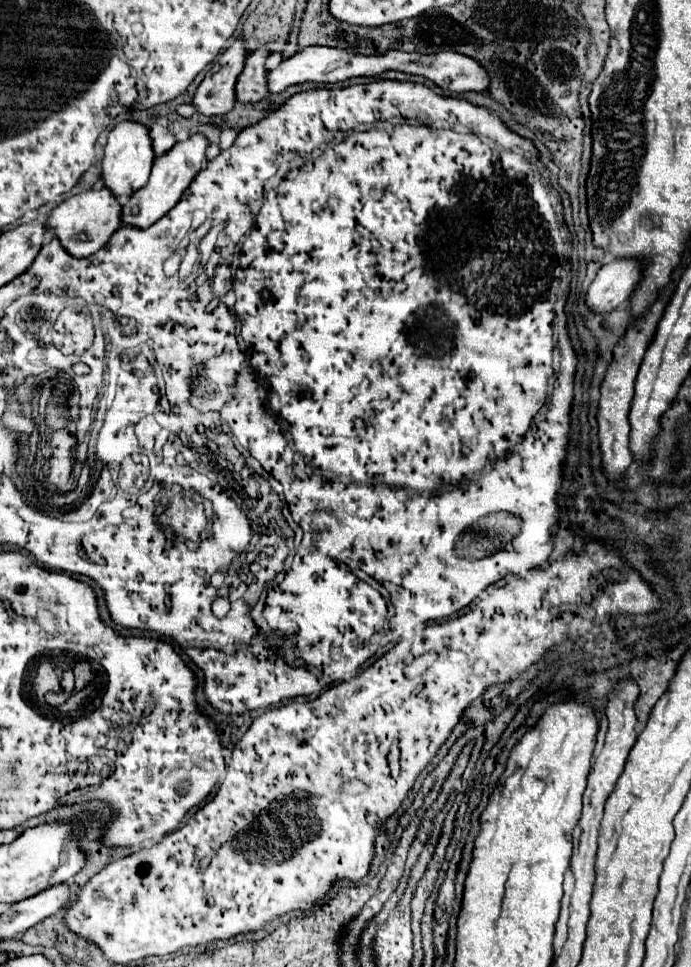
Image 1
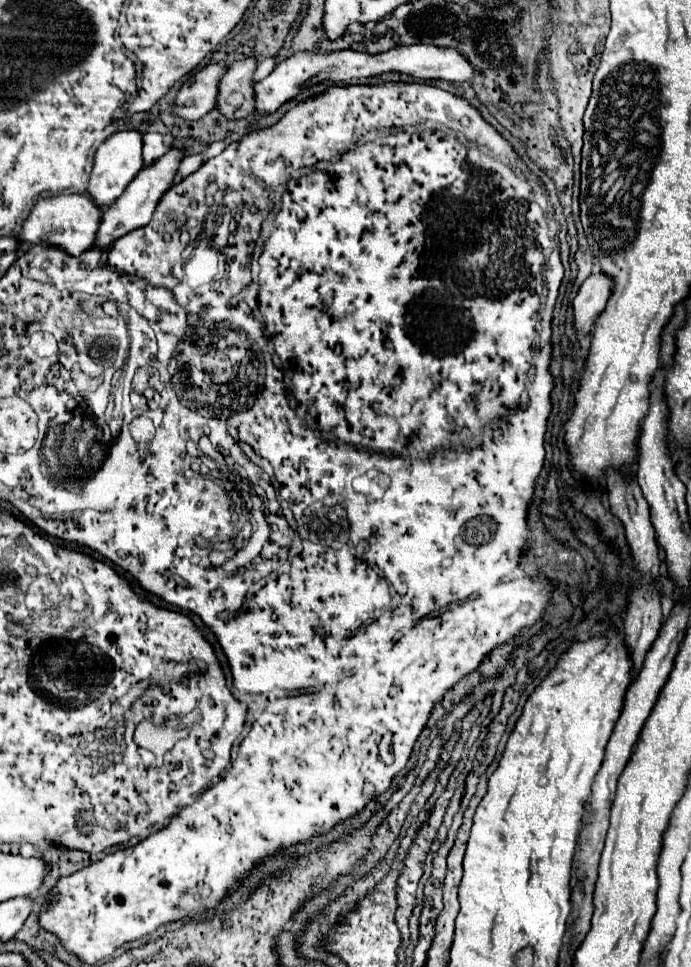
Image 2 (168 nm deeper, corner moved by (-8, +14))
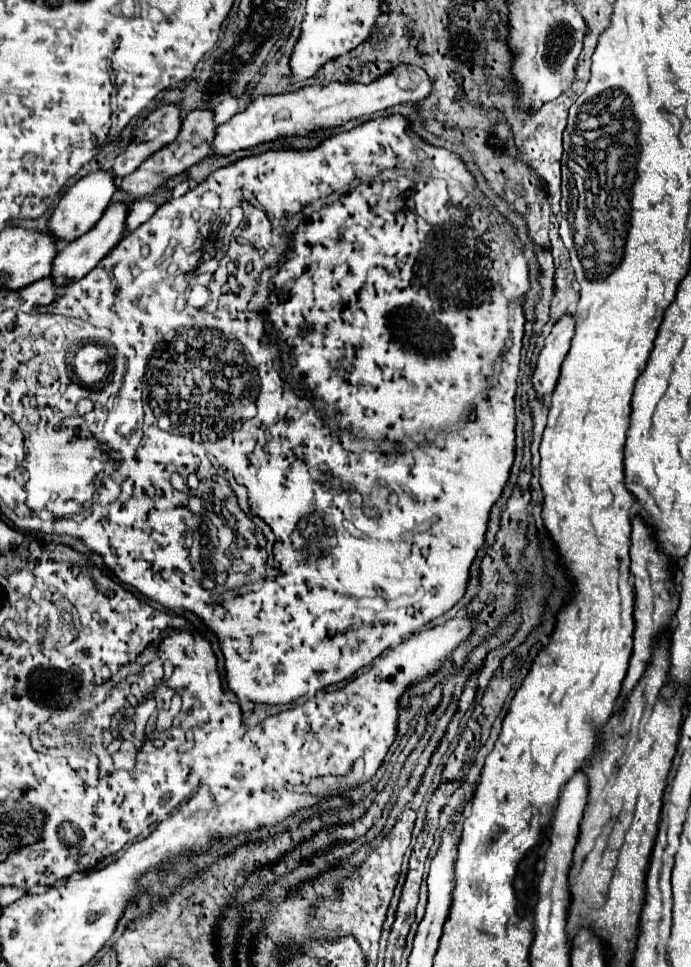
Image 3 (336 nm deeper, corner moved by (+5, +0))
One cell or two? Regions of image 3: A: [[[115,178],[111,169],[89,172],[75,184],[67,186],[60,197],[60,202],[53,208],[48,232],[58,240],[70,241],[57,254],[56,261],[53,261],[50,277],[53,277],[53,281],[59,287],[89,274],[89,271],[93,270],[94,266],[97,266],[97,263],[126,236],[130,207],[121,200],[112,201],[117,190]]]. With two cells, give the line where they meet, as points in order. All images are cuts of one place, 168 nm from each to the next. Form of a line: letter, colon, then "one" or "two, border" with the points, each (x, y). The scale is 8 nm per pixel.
A: two, border (112, 201), (105, 208), (99, 220), (90, 229), (70, 241)

